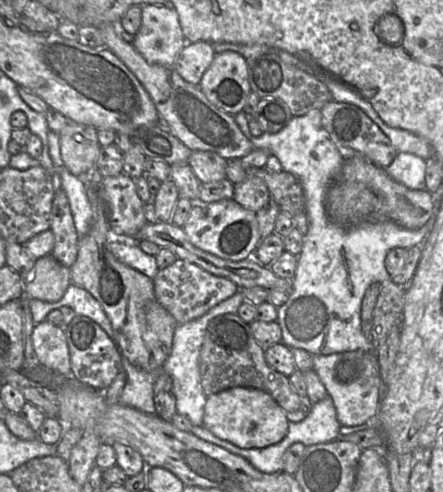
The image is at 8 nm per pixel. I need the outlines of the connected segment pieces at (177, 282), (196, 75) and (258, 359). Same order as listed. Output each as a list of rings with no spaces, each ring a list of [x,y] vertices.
[[[179,258],[171,265],[159,270],[152,280],[158,303],[174,317],[178,324],[201,317],[240,290],[231,280],[214,275],[194,263]]]
[[[187,42],[175,63],[175,70],[187,82],[198,85],[212,64],[216,52],[211,43]]]
[[[237,313],[213,318],[207,325],[199,357],[201,385],[206,396],[233,387],[250,387],[269,393],[284,410],[290,422],[300,422],[311,412],[308,396],[297,394],[289,377],[276,371],[266,361],[265,350],[255,340],[250,325]]]

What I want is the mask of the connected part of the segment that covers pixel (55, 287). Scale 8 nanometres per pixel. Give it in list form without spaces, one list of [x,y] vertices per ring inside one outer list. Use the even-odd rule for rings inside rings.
[[[49,254],[35,260],[32,272],[24,282],[24,298],[56,302],[71,283],[70,268]]]

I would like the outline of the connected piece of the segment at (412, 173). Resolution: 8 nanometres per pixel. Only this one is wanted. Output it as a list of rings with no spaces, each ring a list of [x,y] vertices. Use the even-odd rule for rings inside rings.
[[[399,152],[385,170],[391,178],[411,190],[426,190],[426,161],[414,154]]]

